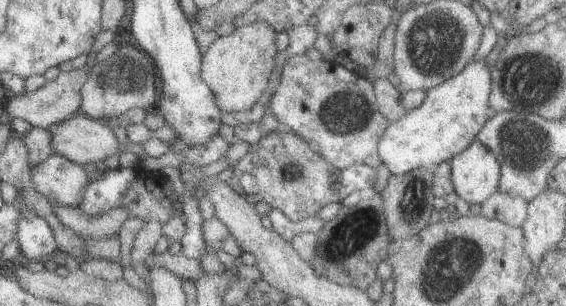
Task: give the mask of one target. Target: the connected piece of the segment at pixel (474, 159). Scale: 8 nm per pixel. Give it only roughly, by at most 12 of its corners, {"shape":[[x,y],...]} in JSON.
{"shape":[[472,141],[449,160],[458,198],[481,204],[497,190],[499,162]]}

